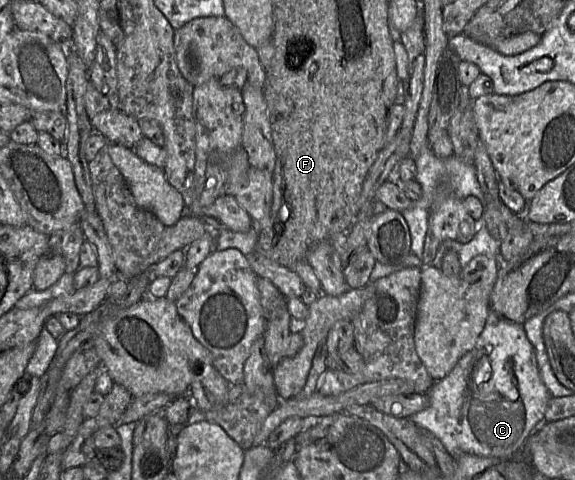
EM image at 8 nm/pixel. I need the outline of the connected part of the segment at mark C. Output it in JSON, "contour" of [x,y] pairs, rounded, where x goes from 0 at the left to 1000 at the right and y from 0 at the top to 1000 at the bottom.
{"contour":[[[852,646],[826,721],[741,819],[746,844],[711,869],[739,900],[760,910],[788,950],[819,946],[889,954],[946,873],[960,827],[944,798],[929,725],[910,675],[885,671]]]}

